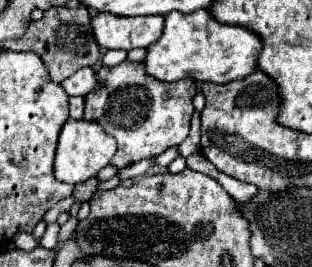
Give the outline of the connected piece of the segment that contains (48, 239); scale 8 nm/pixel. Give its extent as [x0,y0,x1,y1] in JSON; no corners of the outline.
[39,223,59,249]

